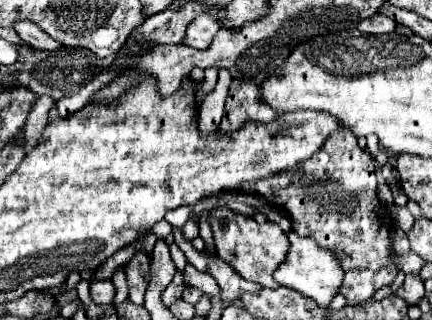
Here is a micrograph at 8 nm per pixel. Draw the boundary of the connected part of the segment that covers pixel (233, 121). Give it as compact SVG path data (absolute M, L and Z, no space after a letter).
M232 79L230 89L228 89L228 97L226 97L224 117L222 117L218 131L232 133L234 129L240 129L242 125L246 125L250 121L268 123L278 117L270 111L272 109L258 103L258 85L244 83L240 79Z

